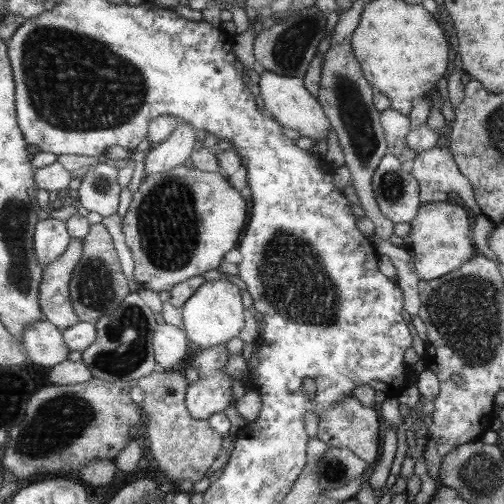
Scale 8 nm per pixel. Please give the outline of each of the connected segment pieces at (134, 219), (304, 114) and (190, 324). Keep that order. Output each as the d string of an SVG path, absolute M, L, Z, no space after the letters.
M178 166L167 172L158 172L142 179L138 191L124 218L123 230L128 248L135 262L134 276L141 287L161 292L170 292L176 284L200 276L208 270L217 269L226 253L236 249L242 230L245 230L248 204L242 193L228 183L228 177L220 173Z
M265 71L260 75L260 81L257 85L260 87L265 108L273 114L273 118L278 120L282 126L296 130L300 136L312 138L316 143L326 140L328 132L330 132L331 122L325 115L319 100L304 87L303 80Z
M226 278L204 281L202 286L190 297L181 308L184 326L188 340L197 344L202 350L224 344L238 337L244 328L244 308L240 288L227 281Z

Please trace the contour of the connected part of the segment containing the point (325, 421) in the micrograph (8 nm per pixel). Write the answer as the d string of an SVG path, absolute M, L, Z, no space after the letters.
M355 397L343 398L327 410L320 412L317 438L328 446L348 447L360 459L374 464L378 459L378 442L380 440L380 422L376 410L366 408Z

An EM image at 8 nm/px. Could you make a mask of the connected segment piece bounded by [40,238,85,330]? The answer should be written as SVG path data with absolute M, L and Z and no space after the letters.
M73 238L70 248L56 262L46 266L40 301L46 318L63 330L82 320L72 302L72 279L85 255L85 241Z

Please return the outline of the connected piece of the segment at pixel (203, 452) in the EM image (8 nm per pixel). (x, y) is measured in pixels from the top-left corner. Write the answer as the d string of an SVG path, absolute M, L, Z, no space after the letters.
M159 368L138 380L138 387L147 392L147 402L141 406L147 419L142 435L150 442L150 452L158 464L158 470L176 486L182 482L200 482L204 474L212 468L223 440L207 420L197 420L189 414L185 406L188 386L189 383L182 374L172 370L164 372Z

